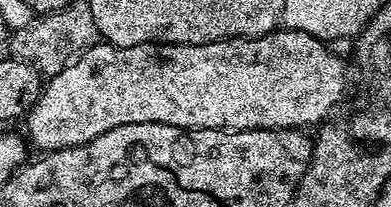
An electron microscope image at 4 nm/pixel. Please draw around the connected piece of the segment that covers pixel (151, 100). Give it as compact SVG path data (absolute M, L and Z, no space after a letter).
M279 28L259 38L225 38L219 42L191 46L174 46L171 42L145 42L135 46L95 44L87 48L79 58L69 62L61 72L49 75L38 103L25 115L25 133L33 145L35 142L39 146L39 151L49 152L88 144L88 140L96 140L96 136L104 136L104 132L120 128L124 124L172 124L185 130L301 130L311 128L310 126L318 128L335 113L334 105L346 94L346 66L342 63L341 56L333 54L326 46L329 45L323 39L308 32L285 28Z

